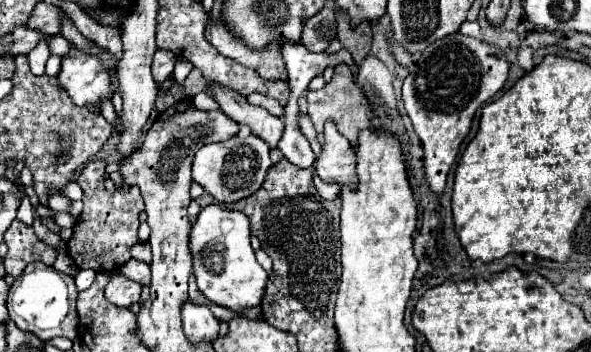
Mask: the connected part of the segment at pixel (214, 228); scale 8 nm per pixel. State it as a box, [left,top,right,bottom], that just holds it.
[191,205,267,311]

